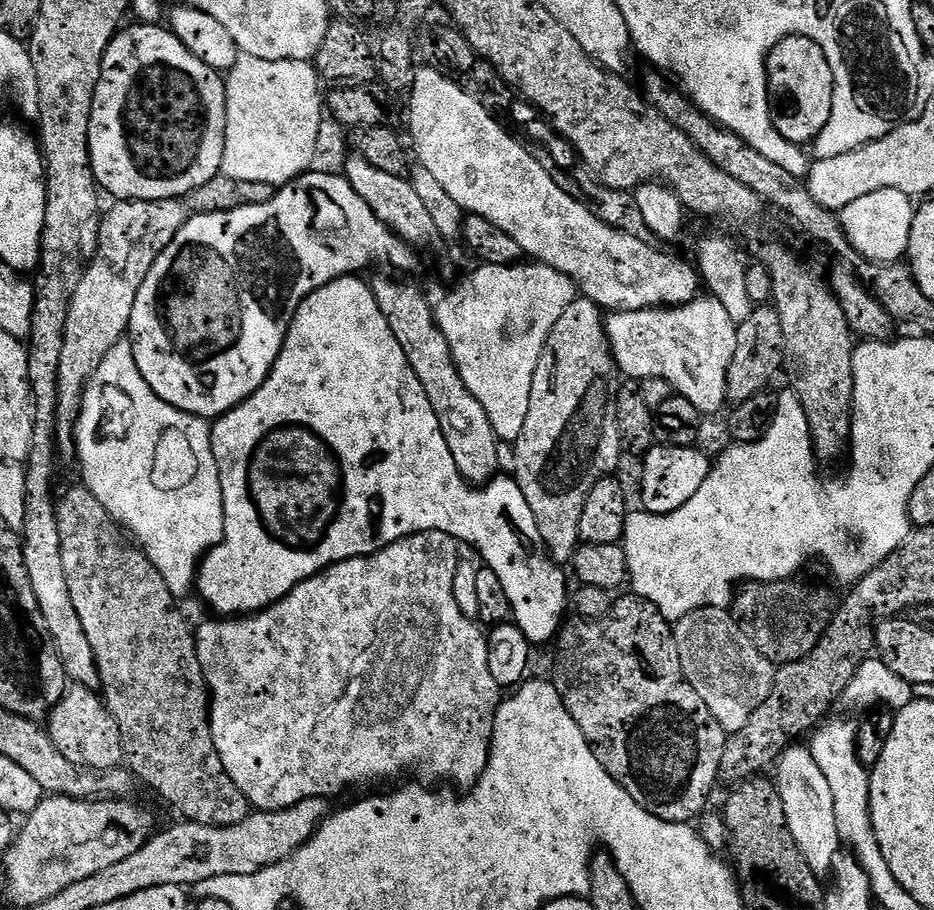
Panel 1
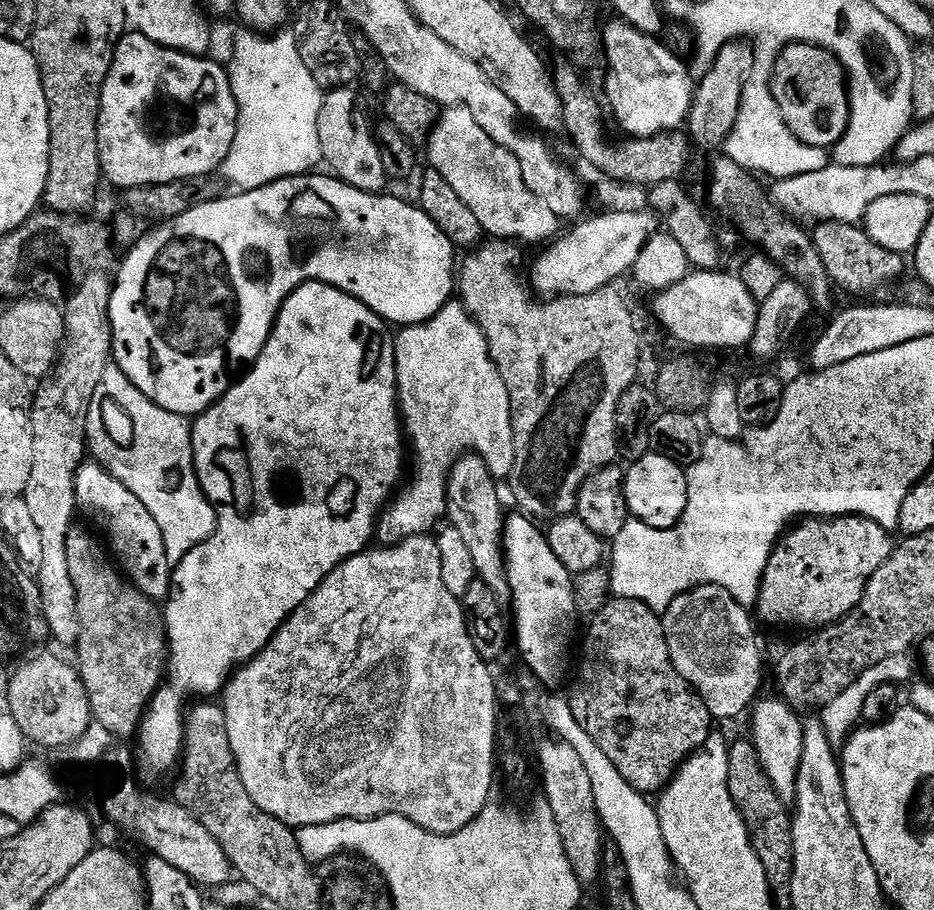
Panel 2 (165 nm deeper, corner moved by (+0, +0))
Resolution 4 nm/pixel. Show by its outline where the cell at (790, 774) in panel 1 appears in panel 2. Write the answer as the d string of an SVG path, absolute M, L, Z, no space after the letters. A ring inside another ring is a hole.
M773 694L773 696L766 697L765 700L757 699L750 708L751 714L750 739L758 750L762 770L766 770L766 778L770 778L778 798L782 798L782 802L786 805L795 805L798 766L802 762L802 734L804 733L804 720L801 713L779 695Z

